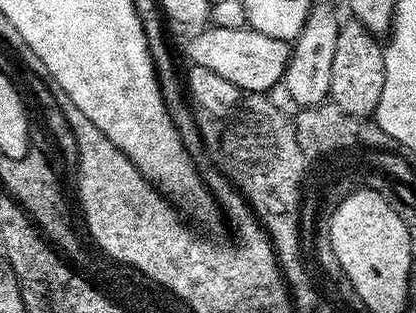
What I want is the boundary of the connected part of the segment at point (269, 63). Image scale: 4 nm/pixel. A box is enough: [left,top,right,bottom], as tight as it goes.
[186,27,291,95]

